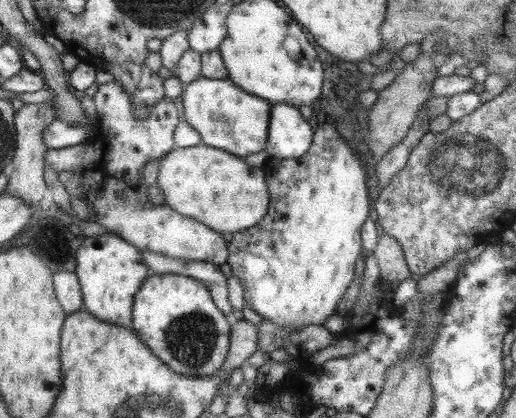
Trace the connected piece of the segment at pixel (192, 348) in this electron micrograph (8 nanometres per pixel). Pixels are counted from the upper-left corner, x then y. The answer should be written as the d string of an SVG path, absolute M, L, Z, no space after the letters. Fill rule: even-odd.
M149 274L134 295L130 329L171 370L185 377L209 377L226 360L229 326L206 286L195 278Z

